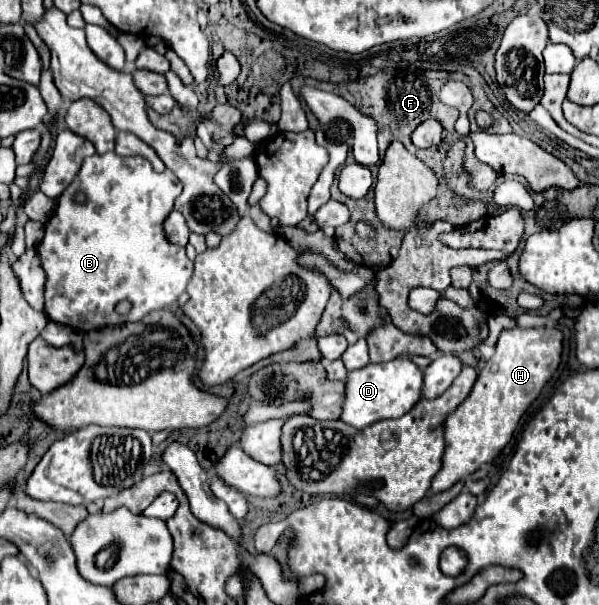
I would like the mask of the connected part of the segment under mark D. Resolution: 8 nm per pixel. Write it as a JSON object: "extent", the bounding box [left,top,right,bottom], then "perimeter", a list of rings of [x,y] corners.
{"extent":[339,357,423,429],"perimeter":[[[397,357],[387,363],[369,363],[357,371],[351,371],[345,381],[345,401],[339,421],[363,429],[381,419],[397,419],[405,415],[419,399],[423,387],[423,373],[409,357]]]}

